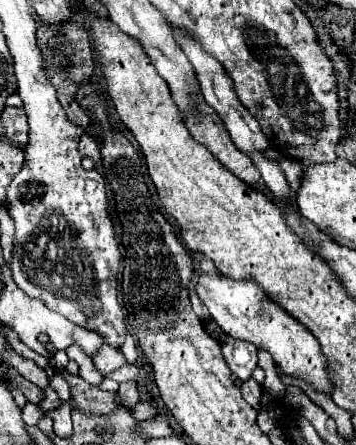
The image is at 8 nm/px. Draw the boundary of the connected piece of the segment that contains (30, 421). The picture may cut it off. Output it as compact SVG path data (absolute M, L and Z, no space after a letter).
M27 402L27 404L22 409L22 418L27 425L31 425L31 427L35 427L43 417L45 417L44 411L41 409L39 405Z

